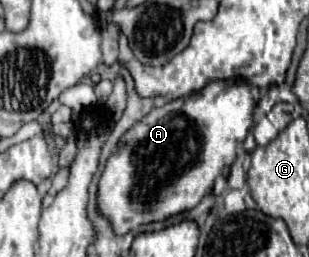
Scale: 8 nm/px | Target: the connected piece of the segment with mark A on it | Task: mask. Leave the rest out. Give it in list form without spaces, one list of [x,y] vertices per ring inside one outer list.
[[[210,81],[200,93],[192,93],[152,109],[144,119],[124,133],[116,151],[108,157],[98,181],[98,213],[110,221],[116,235],[126,235],[134,227],[166,221],[168,217],[194,209],[200,199],[212,191],[216,177],[222,175],[222,169],[234,163],[236,145],[242,145],[252,125],[252,111],[252,87],[240,81]]]

